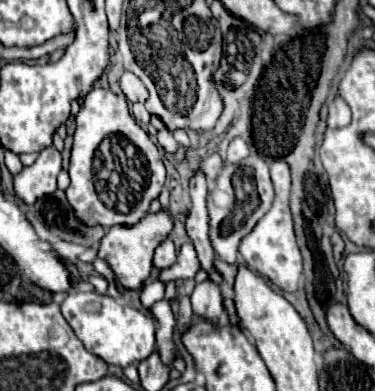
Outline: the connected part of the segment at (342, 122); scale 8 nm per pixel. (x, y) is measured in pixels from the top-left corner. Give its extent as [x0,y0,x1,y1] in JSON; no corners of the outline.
[328,96,352,128]

